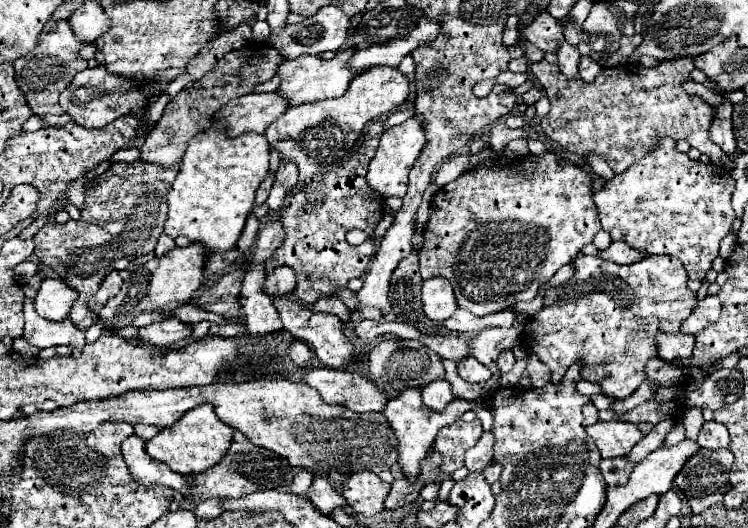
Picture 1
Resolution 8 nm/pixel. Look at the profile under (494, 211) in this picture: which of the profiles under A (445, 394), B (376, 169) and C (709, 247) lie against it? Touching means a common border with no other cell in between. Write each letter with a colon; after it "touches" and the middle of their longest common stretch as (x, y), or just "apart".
A: apart
B: apart
C: touches (596, 209)

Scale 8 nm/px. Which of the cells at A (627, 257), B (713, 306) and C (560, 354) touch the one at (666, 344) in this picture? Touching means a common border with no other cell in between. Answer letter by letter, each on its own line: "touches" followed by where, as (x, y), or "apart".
A: apart
B: touches (687, 333)
C: touches (662, 331)

